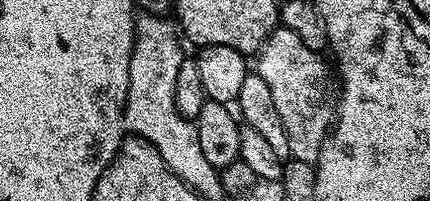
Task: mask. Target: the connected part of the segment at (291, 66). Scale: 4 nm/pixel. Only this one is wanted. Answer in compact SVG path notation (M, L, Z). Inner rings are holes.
M282 25L257 51L257 73L261 80L265 80L273 96L277 116L281 116L281 124L287 133L291 158L312 164L318 162L319 155L323 153L337 117L337 82L334 77L327 78L323 57L320 51L305 48L301 36Z

